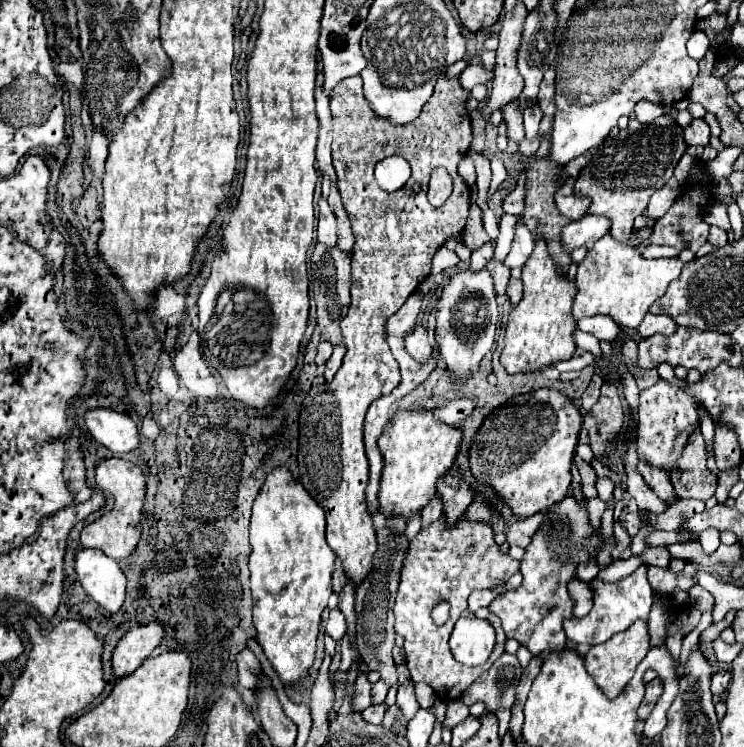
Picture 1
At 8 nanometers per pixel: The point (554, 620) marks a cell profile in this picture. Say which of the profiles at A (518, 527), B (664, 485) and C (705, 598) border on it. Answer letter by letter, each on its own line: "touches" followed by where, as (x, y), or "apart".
A: touches (538, 529)
B: apart
C: apart

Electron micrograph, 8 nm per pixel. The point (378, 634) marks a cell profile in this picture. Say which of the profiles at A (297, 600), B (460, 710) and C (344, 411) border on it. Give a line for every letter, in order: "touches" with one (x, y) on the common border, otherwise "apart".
A: apart
B: apart
C: touches (372, 559)

